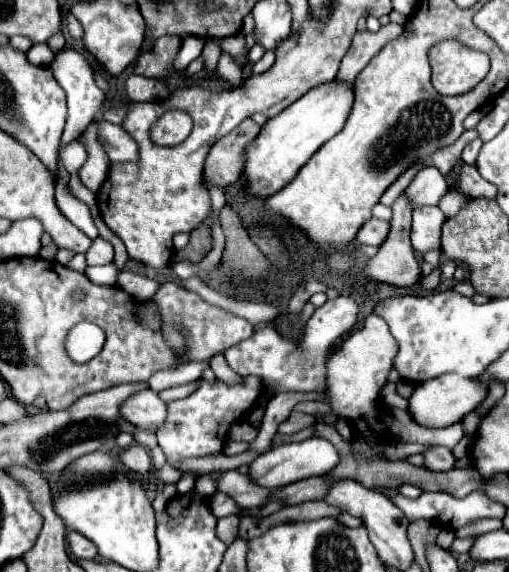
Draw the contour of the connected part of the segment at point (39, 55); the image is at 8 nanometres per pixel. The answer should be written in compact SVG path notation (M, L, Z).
M34 44L28 52L26 52L26 56L30 58L30 62L34 62L36 66L48 66L50 62L52 62L52 58L54 58L54 52L48 48L48 44Z

